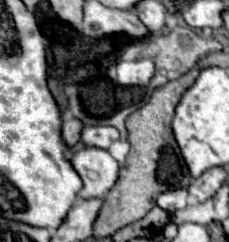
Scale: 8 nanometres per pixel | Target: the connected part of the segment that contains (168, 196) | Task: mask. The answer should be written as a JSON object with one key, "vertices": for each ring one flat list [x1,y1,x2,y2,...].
{"vertices":[[170,189,158,195,158,207,170,213,178,209,186,209,186,199,188,199,188,189]]}

